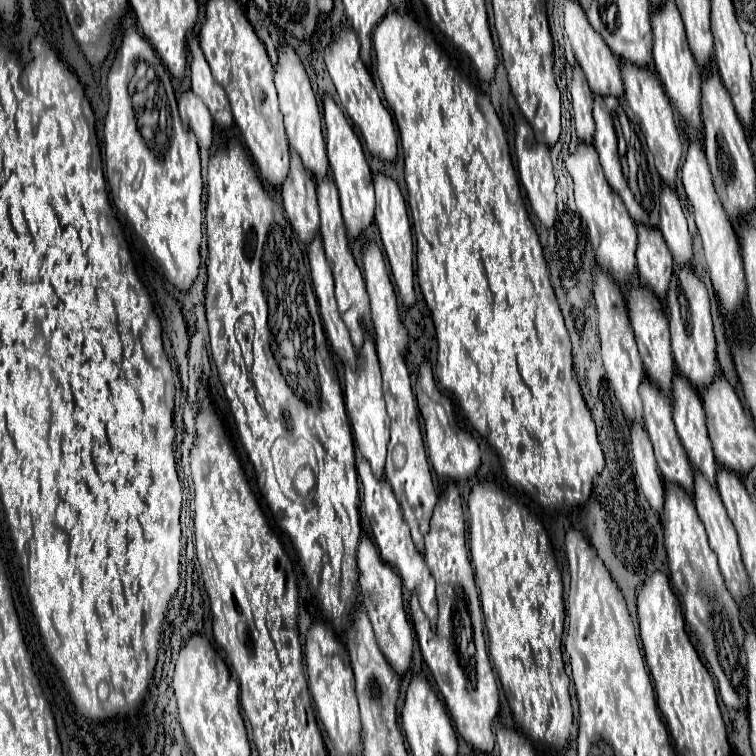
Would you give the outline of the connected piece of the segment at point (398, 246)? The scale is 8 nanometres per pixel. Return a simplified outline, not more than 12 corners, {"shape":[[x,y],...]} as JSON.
{"shape":[[374,176],[376,224],[404,304],[414,304],[414,242],[398,184]]}

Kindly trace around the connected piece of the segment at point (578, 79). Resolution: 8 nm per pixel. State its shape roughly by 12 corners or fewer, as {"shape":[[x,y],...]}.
{"shape":[[574,64],[570,100],[578,138],[592,142],[592,90]]}

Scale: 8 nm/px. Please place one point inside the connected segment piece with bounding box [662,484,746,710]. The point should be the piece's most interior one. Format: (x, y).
(713, 616)

